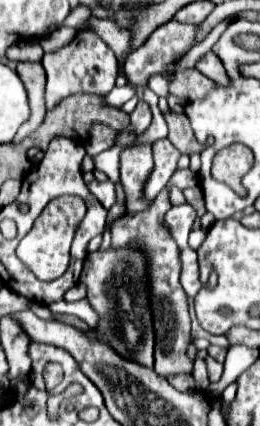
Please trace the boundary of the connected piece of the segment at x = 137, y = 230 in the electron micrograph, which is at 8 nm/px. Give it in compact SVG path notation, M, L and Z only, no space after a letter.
M176 170L168 186L164 188L164 192L156 196L154 204L148 210L132 218L122 216L112 224L112 246L124 246L130 240L138 240L148 252L148 262L150 262L150 270L154 278L154 282L150 282L150 300L154 298L152 312L154 312L154 328L156 328L154 370L162 378L168 378L172 374L188 374L192 370L192 360L186 356L186 346L190 342L190 316L188 316L188 296L180 284L180 250L176 242L172 240L172 236L164 232L164 226L160 222L172 206L168 200L168 188L178 186L184 190L196 184L198 184L198 178L192 170Z

